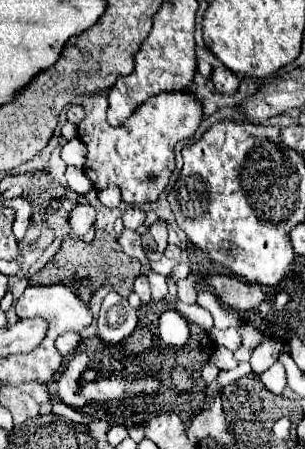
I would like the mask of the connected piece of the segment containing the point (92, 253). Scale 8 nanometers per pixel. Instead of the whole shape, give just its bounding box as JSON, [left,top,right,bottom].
[30,231,140,303]

